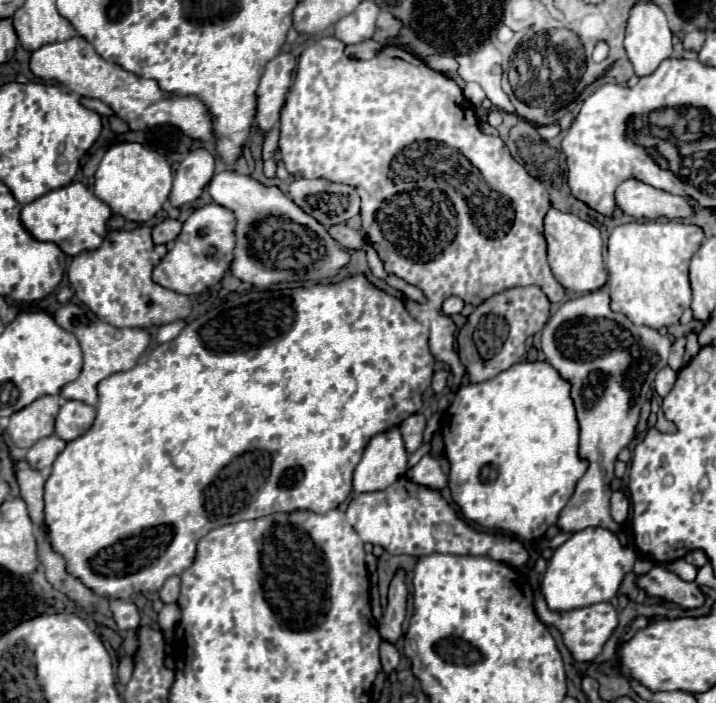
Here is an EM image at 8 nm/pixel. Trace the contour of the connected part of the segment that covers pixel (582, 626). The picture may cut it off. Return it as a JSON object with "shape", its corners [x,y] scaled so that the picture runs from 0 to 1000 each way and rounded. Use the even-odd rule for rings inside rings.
{"shape":[[[750,848],[747,868],[756,885],[775,890],[784,899],[786,913],[792,925],[797,927],[797,933],[803,936],[803,942],[825,942],[842,925],[842,916],[851,910],[851,905],[856,902],[862,890],[862,871],[851,856],[839,856],[839,859],[828,859],[828,862],[809,865],[809,868],[795,868],[795,871],[770,871],[764,859],[758,856],[758,851]]]}

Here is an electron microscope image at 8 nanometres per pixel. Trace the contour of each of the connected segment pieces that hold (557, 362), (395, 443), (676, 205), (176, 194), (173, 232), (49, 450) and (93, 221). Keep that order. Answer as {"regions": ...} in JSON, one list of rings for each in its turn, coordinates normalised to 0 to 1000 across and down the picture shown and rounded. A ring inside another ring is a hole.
{"regions":[[[[831,413],[784,432],[758,467],[756,495],[764,515],[797,543],[797,566],[811,606],[809,646],[823,654],[823,669],[806,686],[806,697],[784,728],[778,748],[786,757],[837,748],[865,760],[867,748],[851,731],[856,660],[867,637],[884,626],[884,612],[909,546],[918,529],[932,521],[937,486],[918,469],[887,464],[873,447],[856,444],[851,415]],[[898,481],[906,481],[904,492],[892,489]]],[[[557,609],[541,612],[518,623],[504,657],[493,671],[496,700],[538,697],[568,671],[568,640]]],[[[878,253],[865,262],[859,270],[859,290],[870,304],[884,310],[957,310],[968,304],[968,296],[954,279],[918,270],[906,262],[898,262],[887,253]]],[[[272,211],[261,219],[261,225],[250,233],[244,253],[242,253],[242,270],[239,270],[239,290],[244,296],[253,296],[258,290],[272,287],[286,265],[292,262],[292,253],[297,250],[300,225],[286,211]]],[[[228,313],[225,319],[214,321],[211,336],[214,336],[216,347],[233,347],[233,344],[244,341],[250,330],[253,330],[253,316],[250,313]]],[[[80,620],[57,623],[38,640],[35,654],[46,669],[60,669],[77,657],[77,651],[88,643],[88,637],[91,637],[91,629]]],[[[102,259],[91,267],[74,270],[43,290],[35,290],[29,299],[29,316],[46,339],[60,344],[77,344],[96,364],[108,364],[116,356],[133,356],[135,350],[141,350],[149,333],[152,310],[155,296],[113,259]]]]}

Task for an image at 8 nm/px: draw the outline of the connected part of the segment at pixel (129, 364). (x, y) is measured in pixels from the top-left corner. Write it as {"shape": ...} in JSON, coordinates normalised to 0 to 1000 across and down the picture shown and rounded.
{"shape":[[[102,430],[80,438],[74,444],[74,452],[85,467],[91,467],[94,472],[108,478],[108,484],[113,489],[113,498],[116,498],[116,529],[108,541],[102,541],[102,543],[96,543],[94,549],[85,552],[85,563],[91,569],[110,569],[110,572],[119,572],[124,578],[135,575],[135,546],[155,532],[183,526],[191,518],[194,506],[203,501],[203,495],[208,492],[208,484],[211,484],[208,475],[197,467],[152,464],[149,458],[141,458],[124,438],[102,432]]]}

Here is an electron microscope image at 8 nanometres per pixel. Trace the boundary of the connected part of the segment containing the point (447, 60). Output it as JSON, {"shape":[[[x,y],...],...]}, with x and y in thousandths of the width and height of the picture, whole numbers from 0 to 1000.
{"shape":[[[605,80],[605,83],[596,83],[596,91],[610,102],[635,102],[641,97],[641,91],[635,88],[635,83],[630,80]]]}

